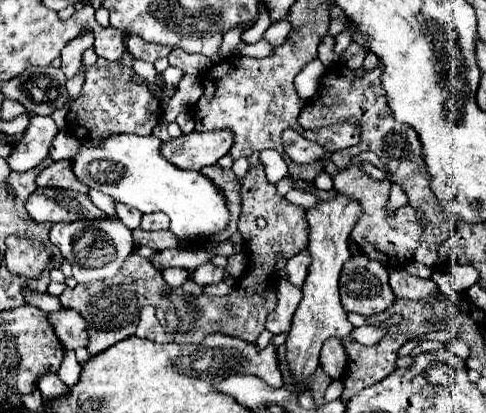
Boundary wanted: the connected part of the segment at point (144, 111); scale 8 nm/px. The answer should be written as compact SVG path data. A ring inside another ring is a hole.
M125 50L121 60L111 62L99 58L93 66L85 70L85 82L81 96L73 102L67 114L67 130L77 138L97 138L119 132L133 132L139 136L149 136L163 116L161 102L145 84L133 82L133 56Z

